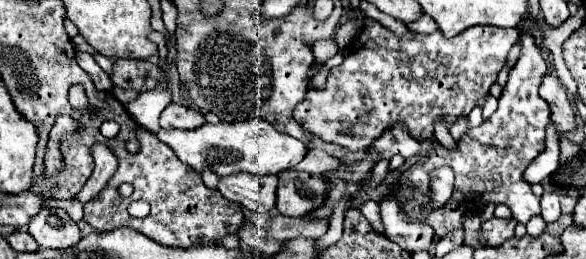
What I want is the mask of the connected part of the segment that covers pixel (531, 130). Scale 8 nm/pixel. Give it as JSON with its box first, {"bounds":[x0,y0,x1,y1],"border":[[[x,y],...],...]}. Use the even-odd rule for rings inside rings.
{"bounds":[383,32,551,238],"border":[[[529,32],[521,34],[521,44],[521,56],[509,72],[509,80],[501,92],[497,112],[489,120],[483,120],[481,126],[469,128],[455,144],[455,148],[447,148],[437,142],[435,148],[429,152],[431,158],[425,158],[423,162],[423,178],[419,176],[421,172],[413,176],[409,176],[411,172],[403,172],[401,178],[391,184],[389,190],[383,194],[383,198],[399,200],[403,214],[409,214],[415,220],[429,224],[439,238],[447,232],[455,232],[455,228],[461,230],[469,206],[473,204],[473,210],[477,210],[479,198],[481,204],[507,204],[513,212],[513,218],[523,224],[531,216],[539,214],[539,198],[533,196],[531,186],[523,180],[523,172],[545,148],[545,126],[551,112],[547,108],[547,102],[537,94],[537,88],[547,72],[547,62]],[[441,166],[451,166],[455,170],[455,192],[445,206],[425,212],[425,206],[431,202],[429,174]]]}

